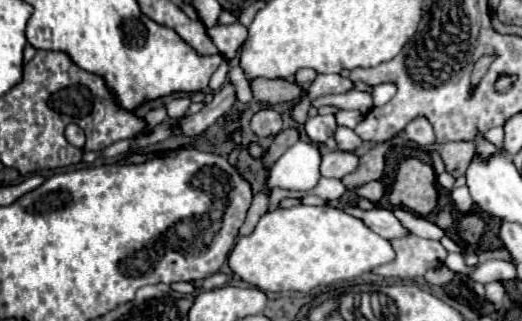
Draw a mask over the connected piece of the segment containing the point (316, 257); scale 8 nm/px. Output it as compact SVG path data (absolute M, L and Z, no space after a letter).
M308 205L276 209L272 213L262 215L254 233L248 237L240 237L228 257L230 269L246 283L258 285L258 289L262 291L300 291L300 293L308 293L320 285L332 285L334 281L350 281L390 261L394 261L394 249L390 241L370 231L370 227L362 223L362 219L336 207Z

